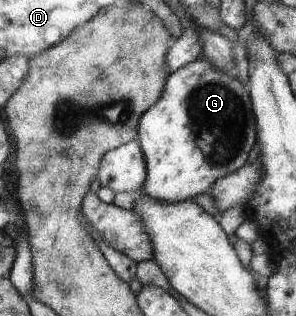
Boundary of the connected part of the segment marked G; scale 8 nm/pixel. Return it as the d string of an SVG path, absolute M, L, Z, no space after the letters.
M193 60L169 73L156 104L145 110L136 128L137 141L146 162L146 175L138 194L170 203L193 200L197 194L207 192L218 179L243 166L255 142L256 129L250 94L245 89L237 79L203 60Z

